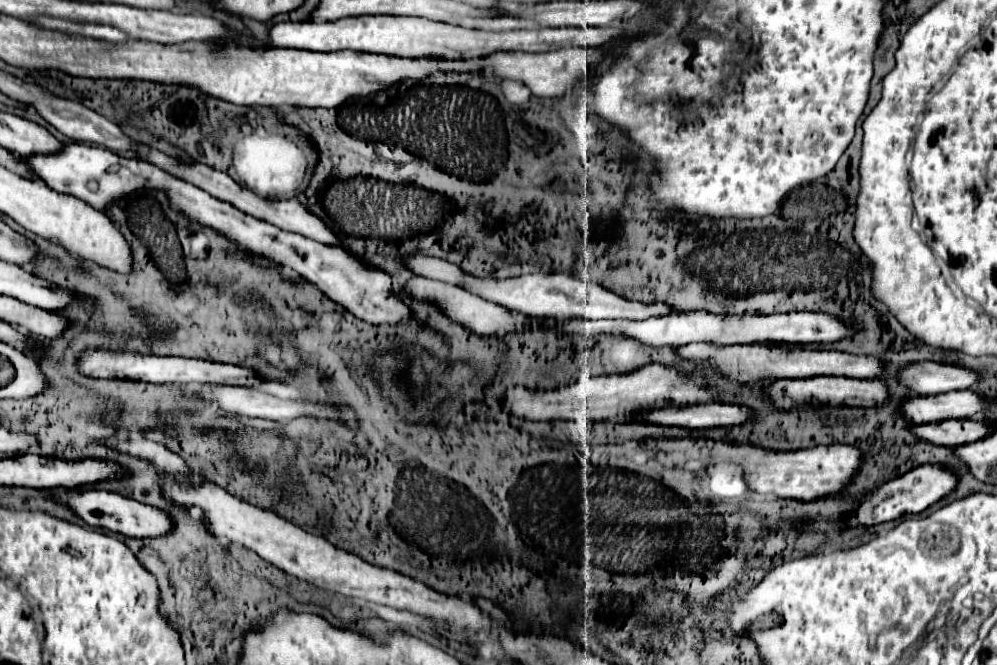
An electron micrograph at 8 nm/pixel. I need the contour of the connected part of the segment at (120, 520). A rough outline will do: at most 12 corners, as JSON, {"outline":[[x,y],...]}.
{"outline":[[102,489],[64,491],[88,525],[126,537],[162,537],[170,513]]}

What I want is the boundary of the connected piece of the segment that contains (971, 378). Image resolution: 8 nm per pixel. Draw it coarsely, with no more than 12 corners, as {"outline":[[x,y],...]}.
{"outline":[[908,363],[898,383],[916,395],[970,389],[978,375],[960,365]]}

